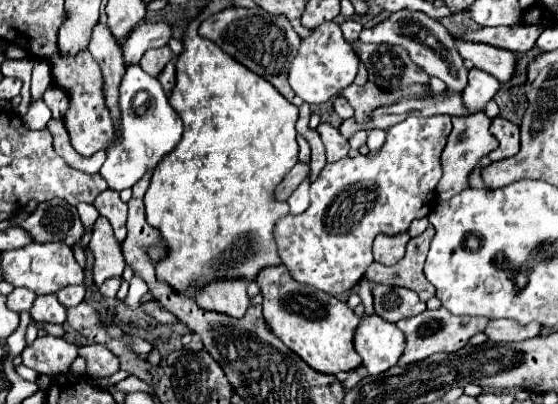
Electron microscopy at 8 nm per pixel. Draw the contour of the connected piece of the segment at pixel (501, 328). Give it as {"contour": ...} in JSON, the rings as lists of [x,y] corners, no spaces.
{"contour":[[[493,319],[487,323],[487,329],[483,333],[495,343],[499,343],[499,341],[523,341],[523,339],[531,339],[531,337],[539,335],[541,325],[531,323],[531,325],[521,327],[511,319]]]}

